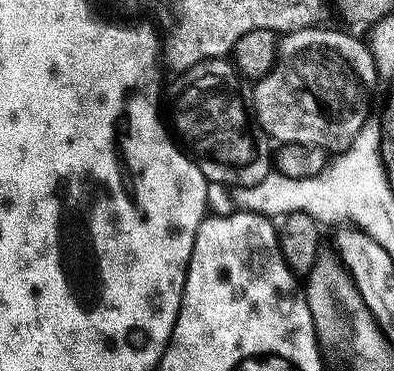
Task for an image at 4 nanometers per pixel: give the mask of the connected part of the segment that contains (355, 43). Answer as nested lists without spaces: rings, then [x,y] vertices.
[[[312,28],[309,30],[295,30],[294,33],[286,35],[278,43],[278,59],[275,66],[270,70],[270,72],[265,75],[263,78],[258,79],[254,83],[255,86],[255,106],[253,102],[253,118],[257,123],[259,121],[259,126],[268,134],[271,138],[276,138],[276,143],[279,144],[288,144],[291,143],[297,146],[319,146],[322,150],[328,152],[342,152],[348,147],[351,143],[356,141],[360,137],[359,134],[363,130],[363,125],[367,122],[367,117],[371,114],[371,97],[375,94],[375,82],[377,83],[377,75],[375,70],[375,60],[371,54],[371,47],[366,41],[354,33],[351,34],[341,34],[337,30],[323,30],[324,28]]]

